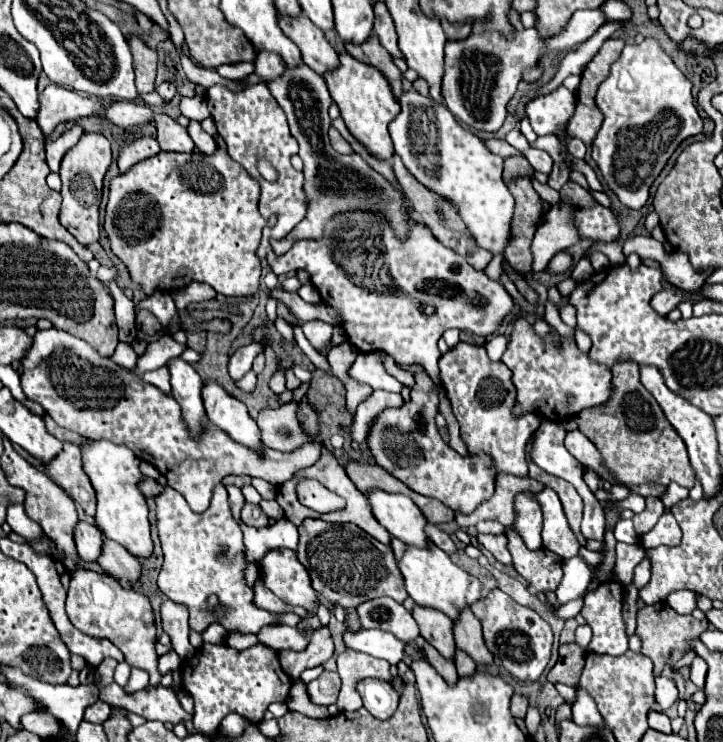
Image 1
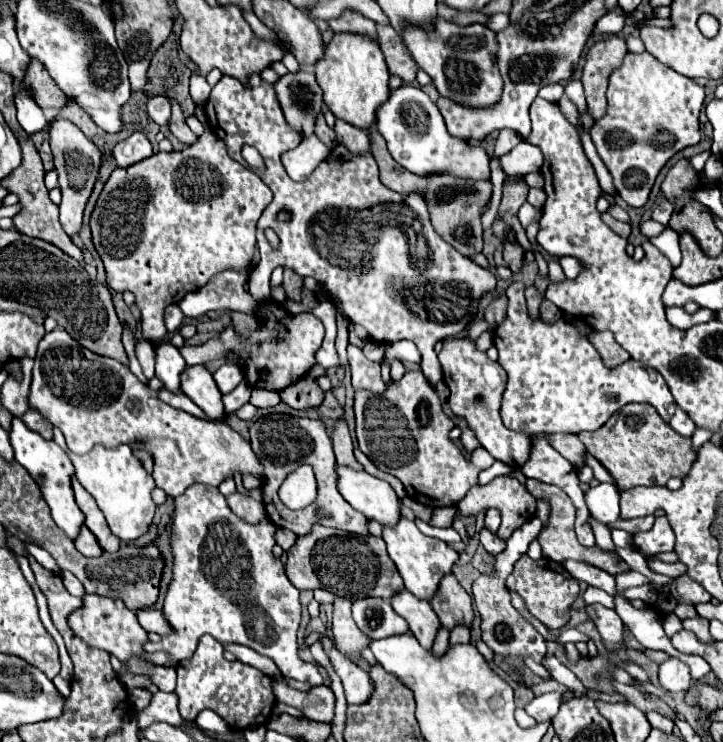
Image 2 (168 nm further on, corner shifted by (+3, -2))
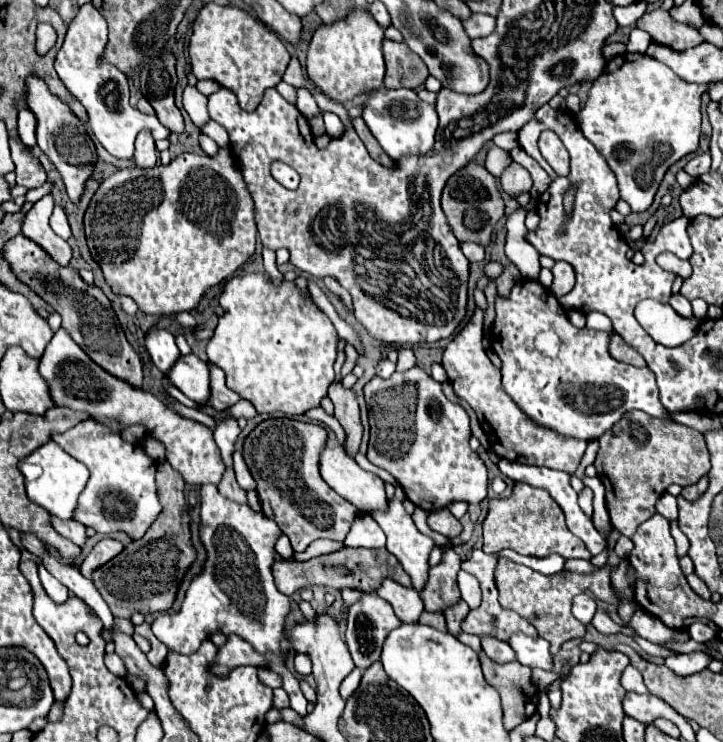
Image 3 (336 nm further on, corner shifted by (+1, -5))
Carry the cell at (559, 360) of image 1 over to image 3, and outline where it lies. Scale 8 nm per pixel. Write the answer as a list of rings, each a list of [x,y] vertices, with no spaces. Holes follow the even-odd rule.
[[[521,279],[507,297],[495,299],[497,319],[491,327],[491,347],[503,361],[503,389],[539,425],[577,439],[593,441],[611,429],[627,411],[641,409],[653,417],[669,417],[659,403],[655,375],[649,367],[633,367],[609,355],[609,331],[577,329],[571,325],[557,297],[539,281]]]

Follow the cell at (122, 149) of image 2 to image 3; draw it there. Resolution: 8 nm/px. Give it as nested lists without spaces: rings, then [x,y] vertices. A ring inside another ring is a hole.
[[[141,131],[137,135],[137,143],[135,143],[135,159],[137,167],[155,167],[157,165],[157,149],[155,149],[155,141],[151,131]]]

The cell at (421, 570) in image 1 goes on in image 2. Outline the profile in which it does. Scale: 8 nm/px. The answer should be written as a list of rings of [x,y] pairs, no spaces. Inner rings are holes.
[[[401,518],[397,528],[383,528],[383,540],[387,544],[391,560],[395,562],[395,566],[405,582],[405,590],[409,590],[413,596],[417,596],[421,600],[431,600],[435,596],[437,586],[443,580],[443,576],[453,574],[451,568],[453,568],[455,556],[459,556],[459,552],[437,538],[429,538],[429,536],[421,534],[421,530],[415,526],[415,522],[409,522],[407,518]]]

